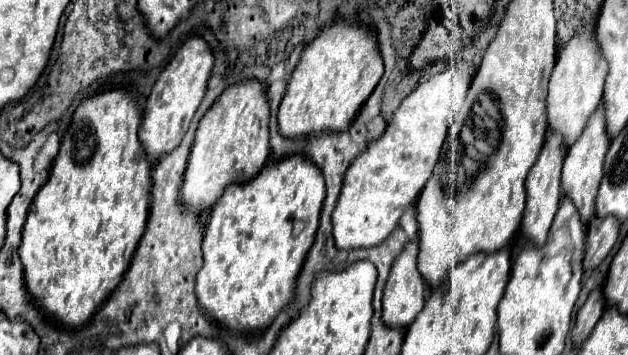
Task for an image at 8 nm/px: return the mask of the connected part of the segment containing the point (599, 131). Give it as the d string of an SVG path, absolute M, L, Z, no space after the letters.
M601 104L589 118L589 124L585 124L585 128L583 128L581 136L575 140L575 144L567 148L567 156L563 162L563 174L561 174L561 190L565 196L569 196L573 200L573 204L577 206L579 216L581 216L581 220L585 220L585 224L595 214L595 196L597 196L597 188L599 188L599 182L603 176L603 162L605 162L609 142L611 140L609 140L607 124L605 124L605 106Z

